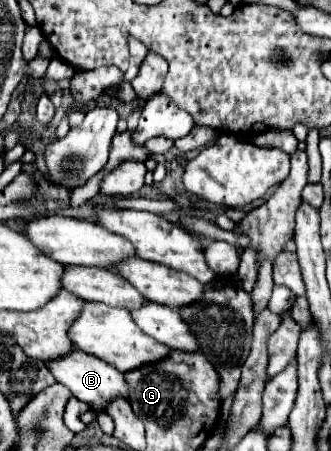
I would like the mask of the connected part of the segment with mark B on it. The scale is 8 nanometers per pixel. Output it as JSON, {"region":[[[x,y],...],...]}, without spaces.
{"region":[[[73,350],[71,354],[59,358],[59,360],[51,360],[47,362],[49,370],[53,372],[55,380],[63,386],[67,386],[75,398],[79,398],[81,402],[89,404],[93,410],[107,410],[109,402],[113,402],[113,398],[125,398],[129,400],[129,390],[127,390],[127,382],[125,382],[125,376],[111,364],[87,354],[87,352],[81,352],[81,350]]]}

